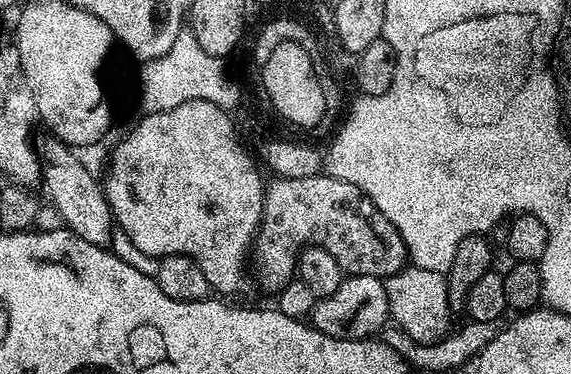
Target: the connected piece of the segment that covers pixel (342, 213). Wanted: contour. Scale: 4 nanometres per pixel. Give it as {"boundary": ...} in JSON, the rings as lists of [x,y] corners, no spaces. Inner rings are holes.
{"boundary":[[[329,173],[292,178],[274,177],[271,180],[262,196],[262,221],[252,244],[254,275],[264,290],[277,293],[289,285],[296,275],[298,256],[307,245],[322,247],[332,253],[347,276],[371,275],[385,280],[407,266],[408,256],[402,234],[386,220],[386,216],[380,214],[374,202],[356,185]]]}

